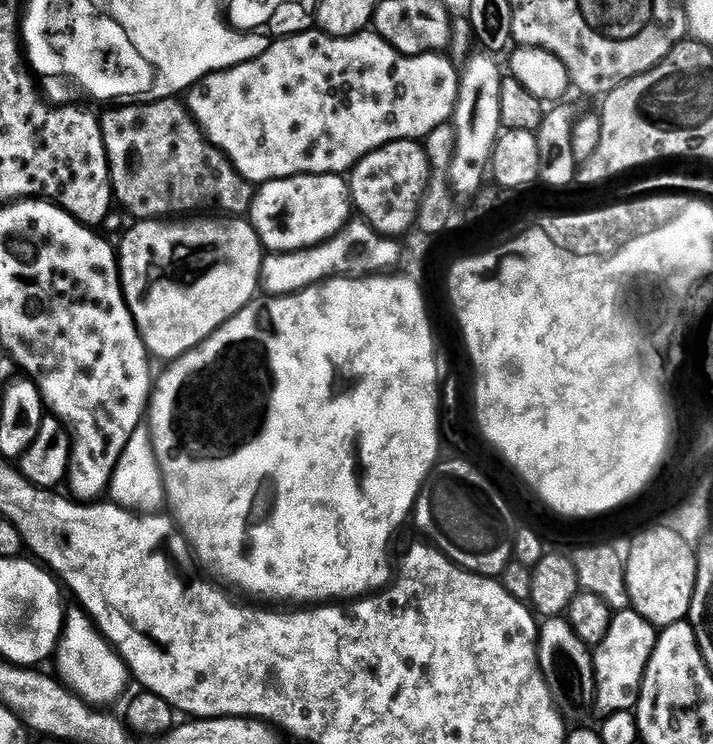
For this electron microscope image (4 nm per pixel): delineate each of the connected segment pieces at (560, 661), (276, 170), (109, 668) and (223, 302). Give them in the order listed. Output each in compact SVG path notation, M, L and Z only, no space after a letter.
M548 618L539 625L536 637L536 661L542 678L550 690L550 698L557 712L568 722L580 722L588 711L592 712L595 700L595 670L593 653L574 634L567 619Z
M309 30L295 35L284 34L281 37L281 40L274 41L261 56L256 56L253 60L252 57L245 59L244 63L235 64L224 72L212 72L192 85L186 93L186 107L198 127L215 148L219 148L231 160L236 171L253 186L291 176L348 174L366 153L395 140L423 141L435 128L451 121L460 93L461 73L439 51L423 52L421 56L407 56L394 50L394 46L390 46L372 30L362 31L357 36L327 36L325 32Z
M76 606L67 609L64 631L60 633L60 643L54 653L55 660L59 679L93 706L108 706L111 700L123 694L130 681L128 665L119 652L104 639L88 613Z
M161 218L159 220L141 220L133 223L133 228L124 236L124 241L118 244L118 259L120 261L120 285L124 288L124 300L128 304L130 314L136 323L140 337L153 357L163 362L177 360L182 354L194 350L203 340L210 338L212 332L217 332L228 319L237 316L248 304L251 304L260 288L260 271L266 255L266 249L261 244L258 234L251 222L244 218Z

